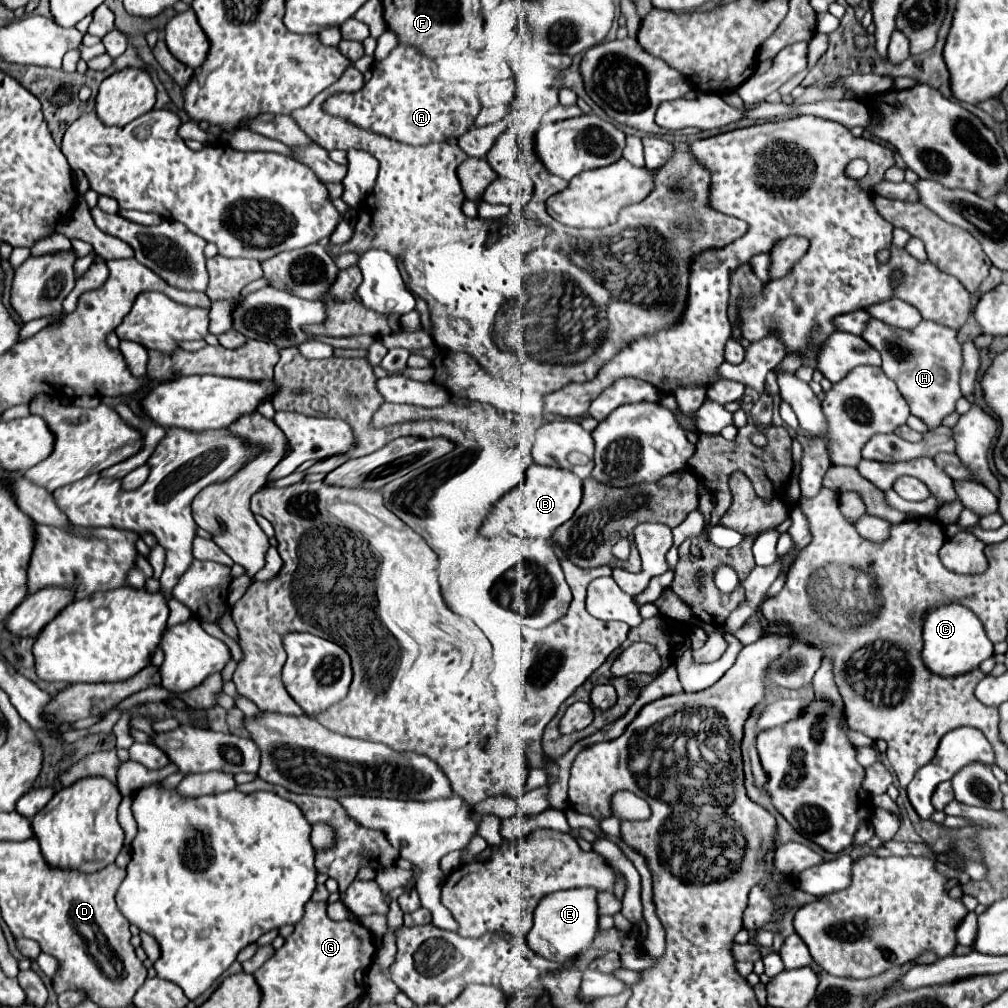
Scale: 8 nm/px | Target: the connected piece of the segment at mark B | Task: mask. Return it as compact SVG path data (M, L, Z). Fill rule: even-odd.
M531 464L523 484L515 488L515 492L509 492L495 504L491 510L491 516L481 528L483 536L501 536L501 534L515 534L515 536L529 536L529 538L551 538L557 526L565 524L577 506L581 504L583 488L581 478L577 478L573 472L553 466L541 466ZM501 524L501 526L499 526Z

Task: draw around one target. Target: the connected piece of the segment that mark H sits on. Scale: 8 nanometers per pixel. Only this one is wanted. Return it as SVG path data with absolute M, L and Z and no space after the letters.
M871 320L863 338L881 352L883 372L899 386L907 400L911 414L927 424L929 430L941 426L943 418L955 410L955 402L961 398L959 374L961 374L961 344L957 342L953 328L923 320L913 330L891 328L879 320Z

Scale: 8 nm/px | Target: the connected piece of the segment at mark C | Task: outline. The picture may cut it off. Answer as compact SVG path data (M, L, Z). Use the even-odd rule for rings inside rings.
M943 604L937 606L935 610L931 610L925 618L925 626L923 626L923 664L937 676L959 676L959 674L967 674L969 670L979 668L979 664L987 658L993 656L993 644L987 640L985 636L985 628L981 624L981 620L965 606L961 604Z

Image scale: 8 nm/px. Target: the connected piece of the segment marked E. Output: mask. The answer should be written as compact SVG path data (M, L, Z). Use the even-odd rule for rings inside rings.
M571 888L545 896L535 910L535 924L527 936L531 950L547 960L565 964L577 954L589 948L599 926L597 912L597 890L595 888Z

